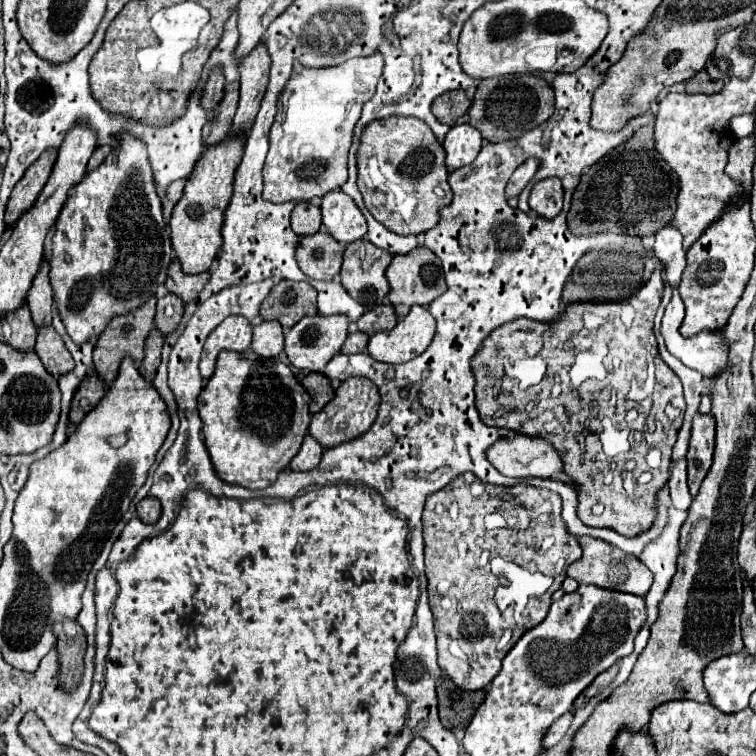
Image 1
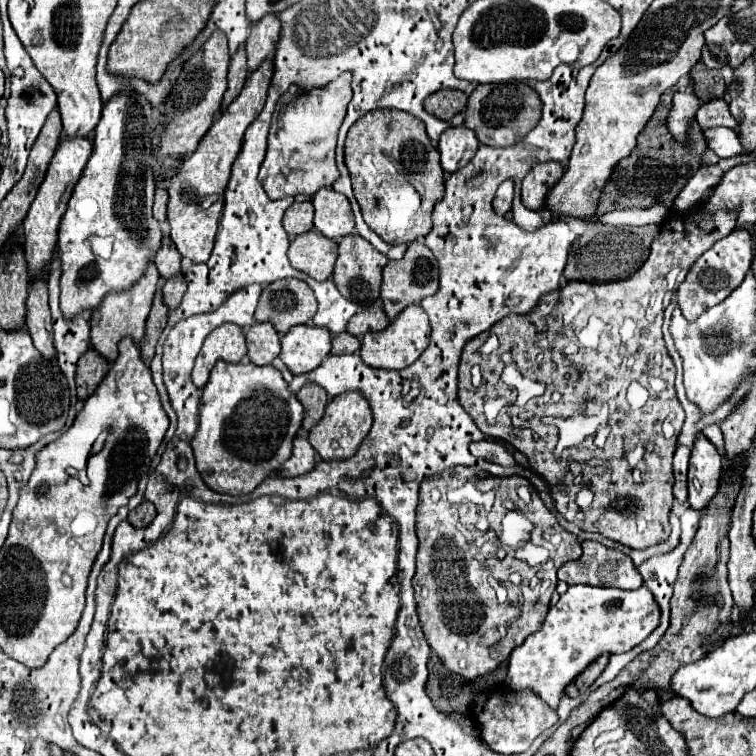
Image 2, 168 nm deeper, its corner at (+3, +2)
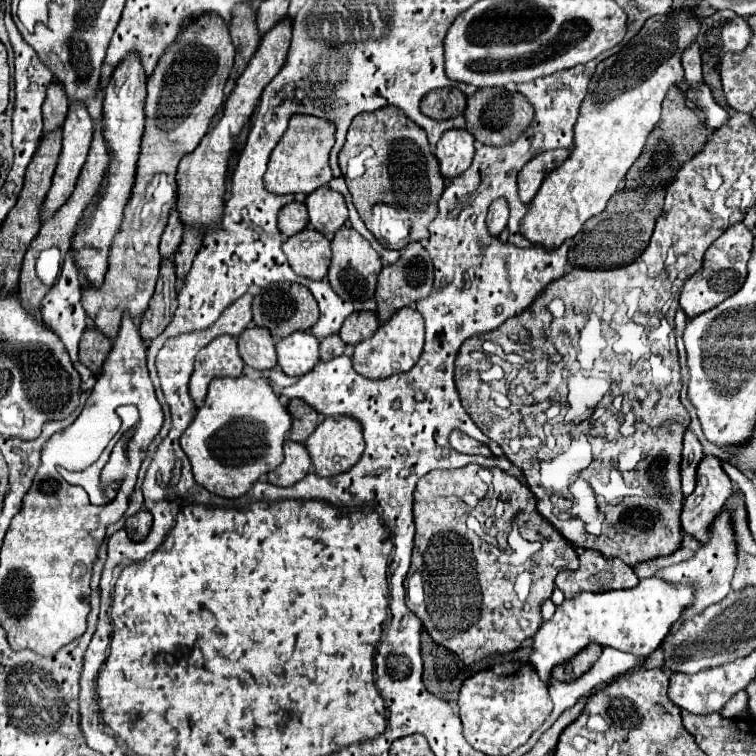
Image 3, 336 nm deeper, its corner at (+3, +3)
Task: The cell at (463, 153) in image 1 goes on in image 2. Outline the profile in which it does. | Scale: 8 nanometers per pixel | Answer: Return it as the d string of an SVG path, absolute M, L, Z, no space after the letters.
M465 125L461 127L449 127L441 133L439 137L439 153L441 153L441 167L447 173L453 173L467 165L471 157L475 155L479 147L479 141L473 133L473 129L467 129Z

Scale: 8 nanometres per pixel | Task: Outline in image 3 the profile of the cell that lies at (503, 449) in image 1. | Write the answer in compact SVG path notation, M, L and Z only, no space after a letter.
M451 432L449 444L451 444L451 448L455 448L455 450L461 452L461 454L481 454L481 456L491 456L491 452L489 452L489 448L487 448L485 444L479 444L477 440L473 440L471 436L461 434L461 432Z

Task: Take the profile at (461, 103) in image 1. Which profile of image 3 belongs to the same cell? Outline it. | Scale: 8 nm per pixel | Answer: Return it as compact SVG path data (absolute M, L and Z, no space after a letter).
M443 88L433 90L423 96L421 112L435 120L447 120L463 114L465 110L465 94L459 88Z

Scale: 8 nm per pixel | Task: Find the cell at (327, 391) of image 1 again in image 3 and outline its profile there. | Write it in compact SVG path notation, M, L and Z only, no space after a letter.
M291 400L287 410L289 410L291 418L293 418L291 430L289 430L289 438L293 442L303 444L311 436L311 432L317 428L319 414L313 408L309 408L303 400Z

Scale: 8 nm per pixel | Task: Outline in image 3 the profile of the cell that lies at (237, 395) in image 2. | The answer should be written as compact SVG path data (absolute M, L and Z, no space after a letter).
M247 376L239 378L217 378L211 380L207 398L203 406L197 410L195 420L189 428L181 434L181 448L191 462L191 472L195 482L209 490L211 494L225 496L225 498L239 498L243 496L259 478L263 478L269 470L277 468L283 460L283 442L291 428L291 416L285 406L281 406L277 394L273 392L267 378L251 380Z

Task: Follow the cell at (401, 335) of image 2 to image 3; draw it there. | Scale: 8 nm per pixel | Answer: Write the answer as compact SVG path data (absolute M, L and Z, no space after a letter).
M405 306L397 314L393 314L385 324L381 324L375 336L355 346L355 352L351 358L353 368L357 374L371 380L381 380L399 372L407 372L417 364L423 350L423 340L425 340L425 324L423 324L421 314L415 308Z

